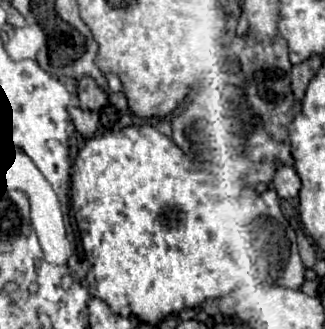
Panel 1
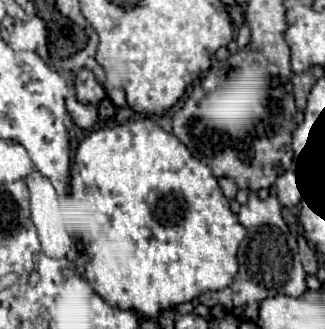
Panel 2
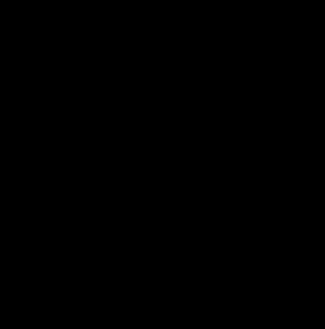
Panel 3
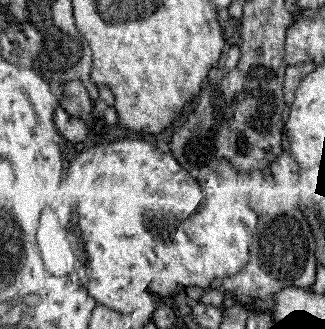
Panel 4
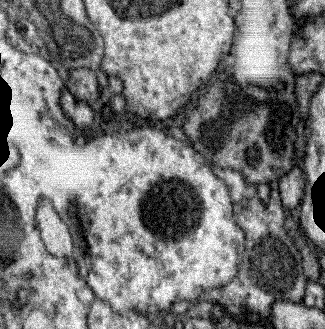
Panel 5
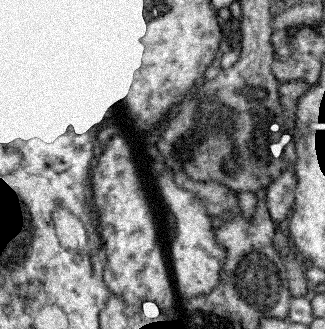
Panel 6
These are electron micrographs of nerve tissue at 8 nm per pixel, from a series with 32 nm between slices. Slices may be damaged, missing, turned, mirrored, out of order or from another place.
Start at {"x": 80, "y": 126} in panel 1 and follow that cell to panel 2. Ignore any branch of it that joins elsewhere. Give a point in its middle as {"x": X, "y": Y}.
{"x": 85, "y": 116}

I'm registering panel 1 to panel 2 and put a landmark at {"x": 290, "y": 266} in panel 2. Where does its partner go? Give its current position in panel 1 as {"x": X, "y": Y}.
{"x": 288, "y": 259}

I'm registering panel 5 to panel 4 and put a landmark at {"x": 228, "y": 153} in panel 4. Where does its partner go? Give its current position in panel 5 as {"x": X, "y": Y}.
{"x": 235, "y": 164}

